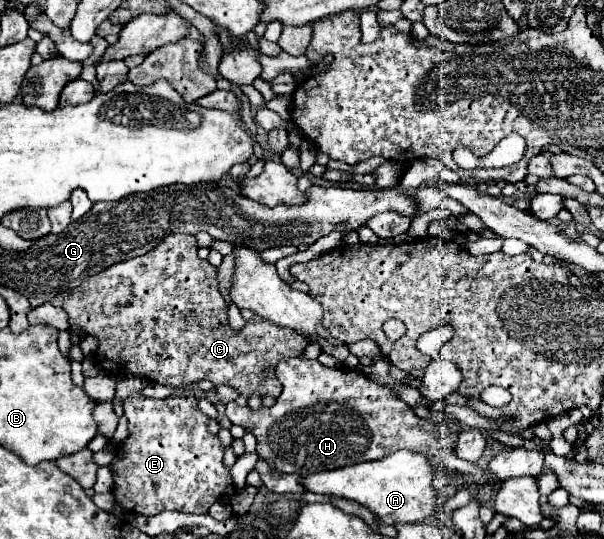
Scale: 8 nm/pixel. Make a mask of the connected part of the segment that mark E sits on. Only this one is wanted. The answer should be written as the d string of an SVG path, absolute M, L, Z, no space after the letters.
M134 393L124 401L124 415L128 419L130 435L122 445L118 445L116 457L110 463L118 505L122 505L126 511L140 515L156 515L166 509L186 513L208 513L210 505L226 495L226 489L232 485L232 475L230 469L224 465L224 447L220 439L208 431L210 417L198 409L196 399L174 397L158 401Z

